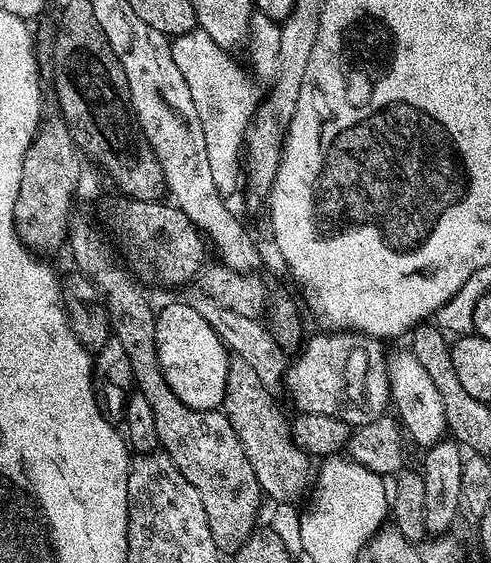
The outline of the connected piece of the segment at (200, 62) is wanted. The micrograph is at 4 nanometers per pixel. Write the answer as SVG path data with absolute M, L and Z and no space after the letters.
M190 35L177 36L170 44L170 52L192 93L193 112L204 133L208 165L212 165L212 181L216 181L219 191L226 193L230 187L230 170L240 163L240 148L248 127L246 94L250 87L246 84L245 73L226 56L229 54L223 48L210 38L194 38Z

